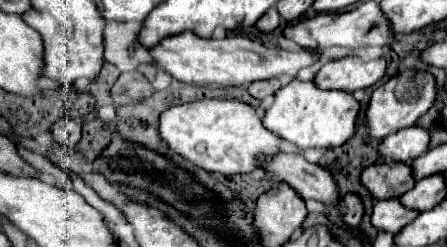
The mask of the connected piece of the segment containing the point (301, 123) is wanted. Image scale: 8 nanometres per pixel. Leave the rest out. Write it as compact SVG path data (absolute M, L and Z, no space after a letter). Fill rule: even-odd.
M292 79L276 91L274 105L266 109L262 121L264 127L298 147L338 147L356 133L358 113L360 103L350 91L324 91L312 81Z

